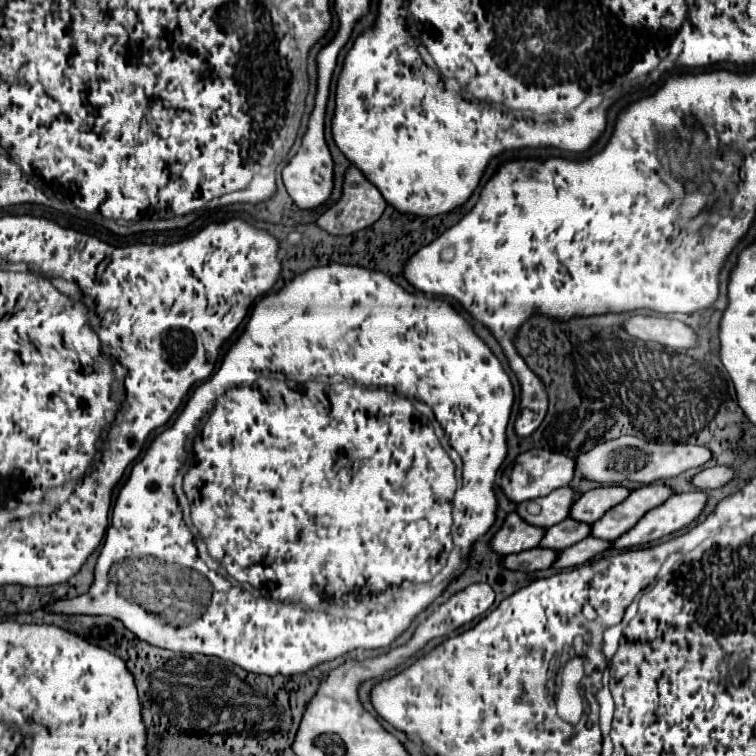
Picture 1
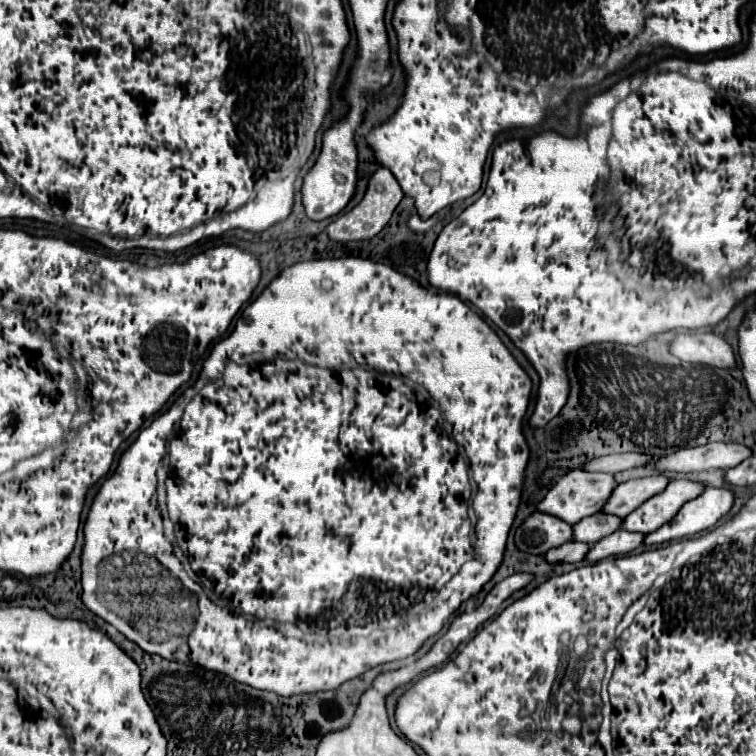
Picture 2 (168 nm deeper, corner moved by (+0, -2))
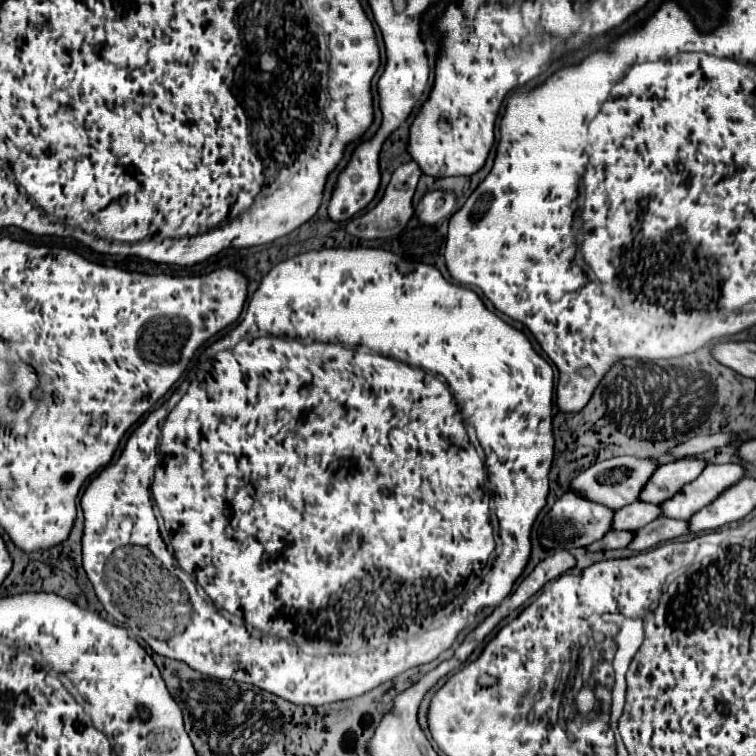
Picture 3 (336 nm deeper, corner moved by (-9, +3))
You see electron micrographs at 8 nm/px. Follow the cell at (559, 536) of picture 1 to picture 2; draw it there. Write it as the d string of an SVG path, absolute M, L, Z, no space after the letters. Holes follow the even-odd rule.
M600 512L596 516L588 516L588 518L580 520L578 524L574 524L574 534L576 534L574 540L596 544L604 536L614 534L620 528L622 528L622 518Z

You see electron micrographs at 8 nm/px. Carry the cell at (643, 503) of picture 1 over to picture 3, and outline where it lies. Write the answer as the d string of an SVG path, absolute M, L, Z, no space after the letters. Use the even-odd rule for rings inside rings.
M707 465L695 481L683 485L681 493L675 493L675 497L661 503L661 515L689 519L701 507L709 505L721 491L737 483L743 475L745 469L741 465Z

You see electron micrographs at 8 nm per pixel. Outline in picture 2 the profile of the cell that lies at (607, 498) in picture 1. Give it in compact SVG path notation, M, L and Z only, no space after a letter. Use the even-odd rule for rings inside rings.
M664 474L640 478L640 480L628 480L624 484L618 484L612 492L612 498L604 506L602 512L616 514L620 518L626 518L632 510L636 510L640 504L650 500L652 496L660 494L668 486L668 478Z

